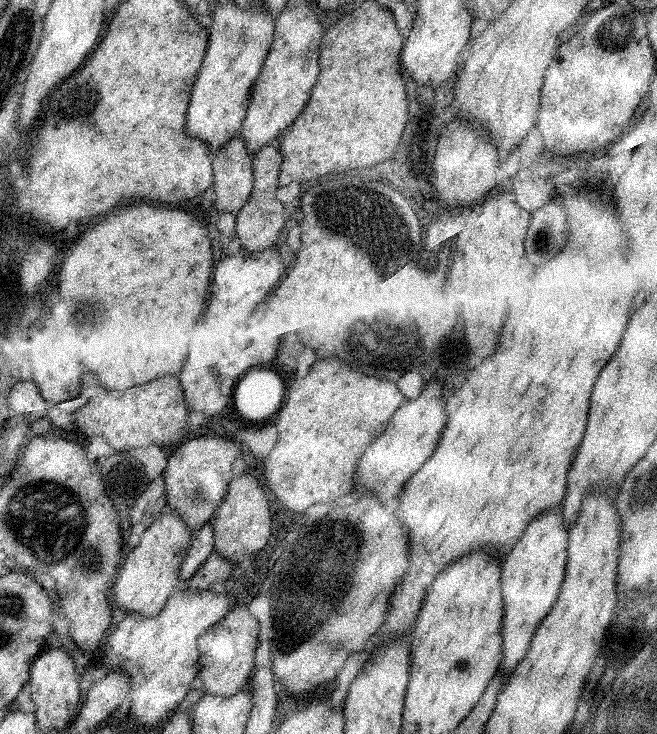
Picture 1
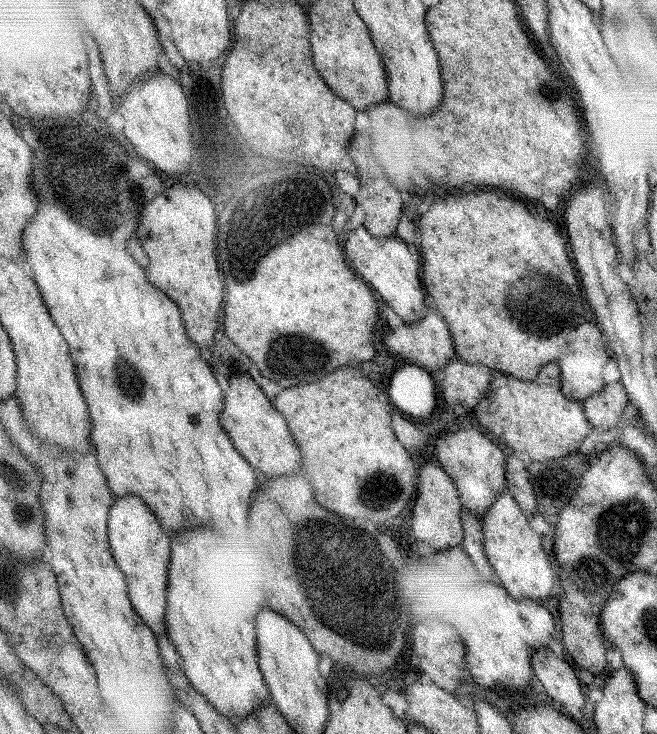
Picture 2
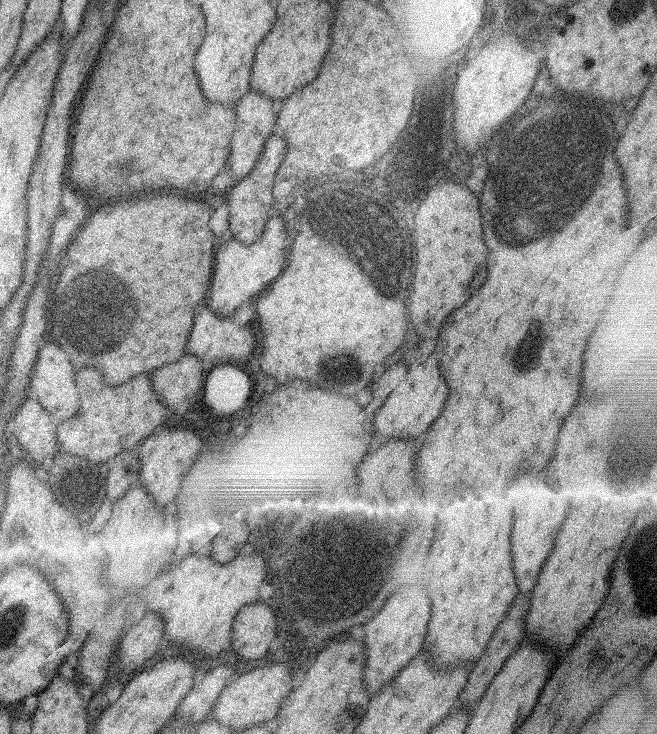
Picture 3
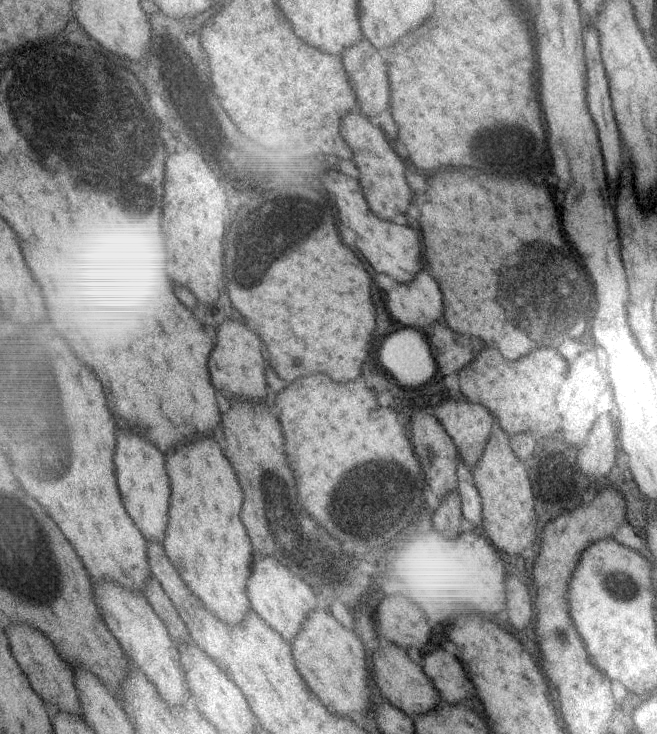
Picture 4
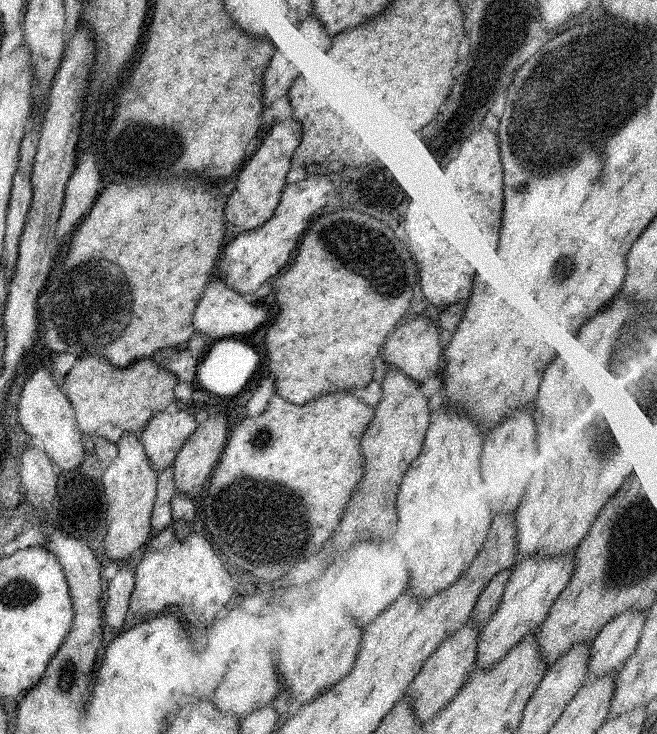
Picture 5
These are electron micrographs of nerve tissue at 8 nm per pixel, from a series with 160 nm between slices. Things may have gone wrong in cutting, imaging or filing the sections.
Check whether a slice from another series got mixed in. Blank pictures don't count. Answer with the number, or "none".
none

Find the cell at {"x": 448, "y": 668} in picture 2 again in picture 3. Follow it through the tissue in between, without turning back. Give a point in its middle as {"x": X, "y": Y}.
{"x": 255, "y": 629}

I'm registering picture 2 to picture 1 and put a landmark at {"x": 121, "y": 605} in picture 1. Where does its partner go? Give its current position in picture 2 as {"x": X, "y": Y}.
{"x": 559, "y": 613}

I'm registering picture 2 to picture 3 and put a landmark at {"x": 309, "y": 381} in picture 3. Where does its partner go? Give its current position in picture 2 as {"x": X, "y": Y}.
{"x": 325, "y": 371}

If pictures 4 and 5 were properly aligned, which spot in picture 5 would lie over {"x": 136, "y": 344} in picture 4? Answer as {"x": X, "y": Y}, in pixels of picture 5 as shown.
{"x": 507, "y": 354}

